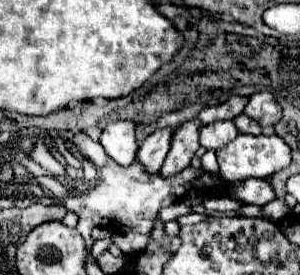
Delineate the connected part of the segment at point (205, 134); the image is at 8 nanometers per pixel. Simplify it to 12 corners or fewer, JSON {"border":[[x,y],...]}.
{"border":[[234,122],[200,128],[200,146],[218,150],[238,136]]}

